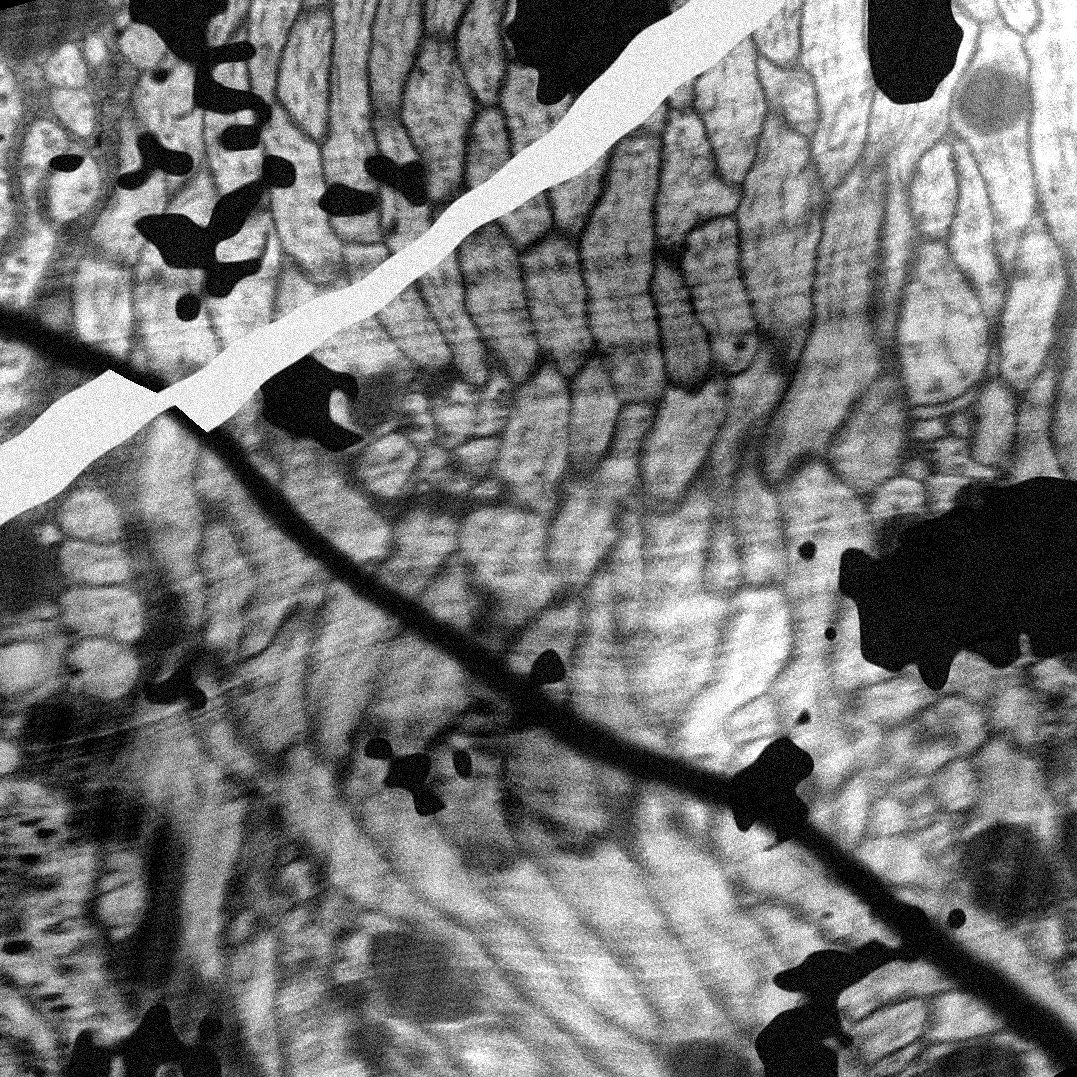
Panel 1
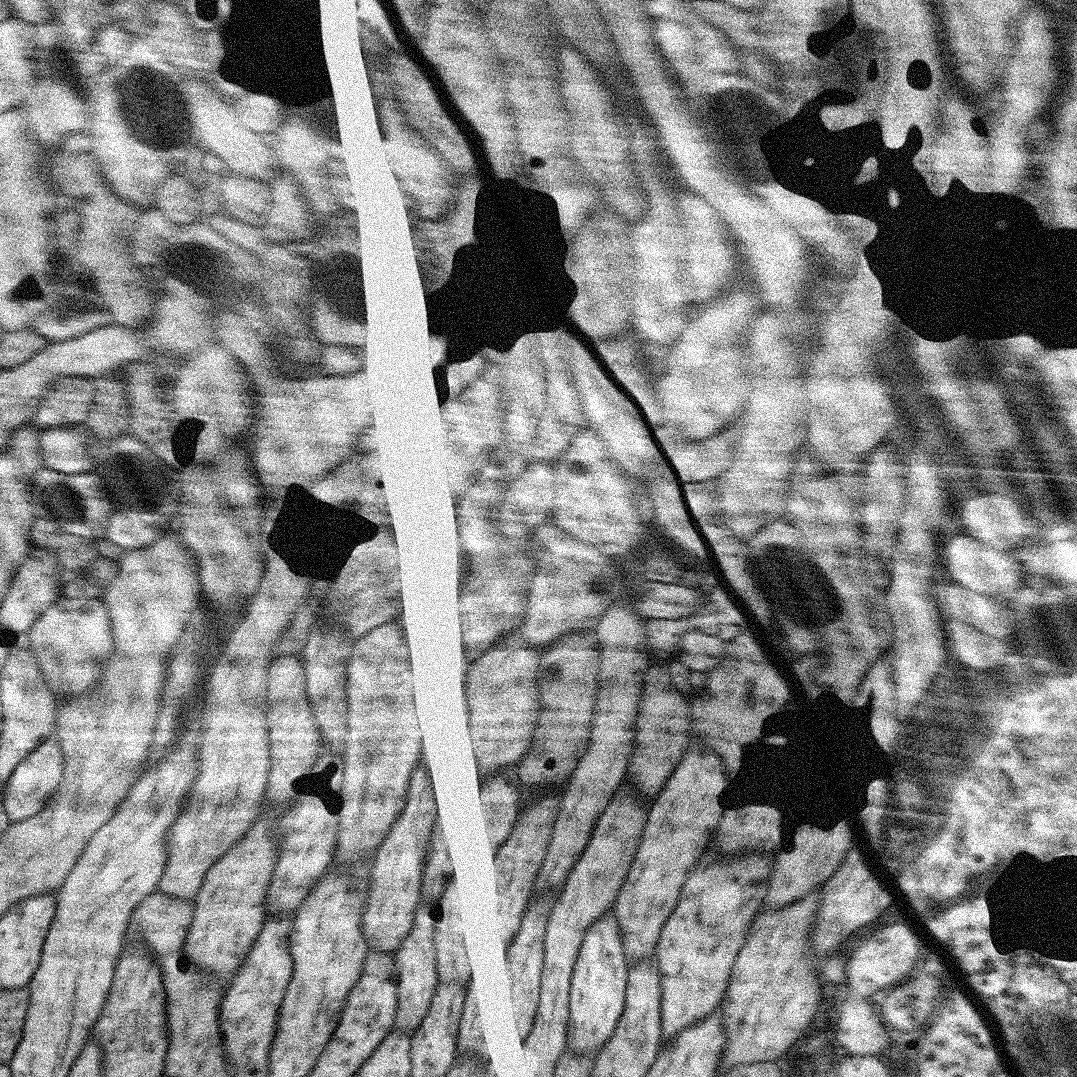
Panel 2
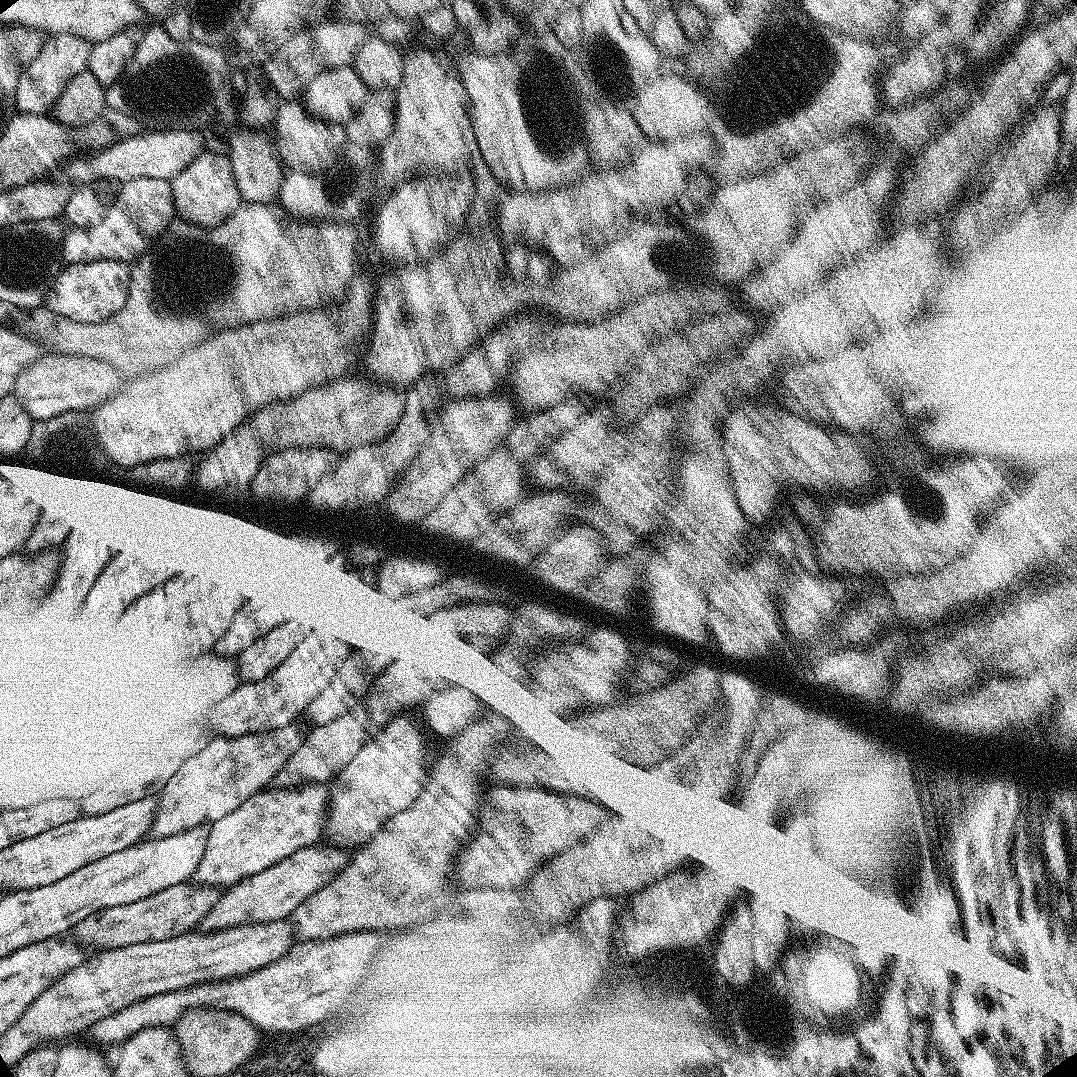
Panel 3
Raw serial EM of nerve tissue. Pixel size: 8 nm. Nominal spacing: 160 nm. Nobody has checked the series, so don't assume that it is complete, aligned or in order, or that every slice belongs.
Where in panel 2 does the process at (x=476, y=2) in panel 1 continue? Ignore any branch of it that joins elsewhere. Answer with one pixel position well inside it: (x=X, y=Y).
(x=417, y=957)

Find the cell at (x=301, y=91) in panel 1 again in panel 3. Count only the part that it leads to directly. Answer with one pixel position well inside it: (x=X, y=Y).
(x=271, y=827)

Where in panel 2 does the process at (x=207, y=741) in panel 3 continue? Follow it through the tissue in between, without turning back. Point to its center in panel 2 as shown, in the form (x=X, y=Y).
(x=435, y=1045)

